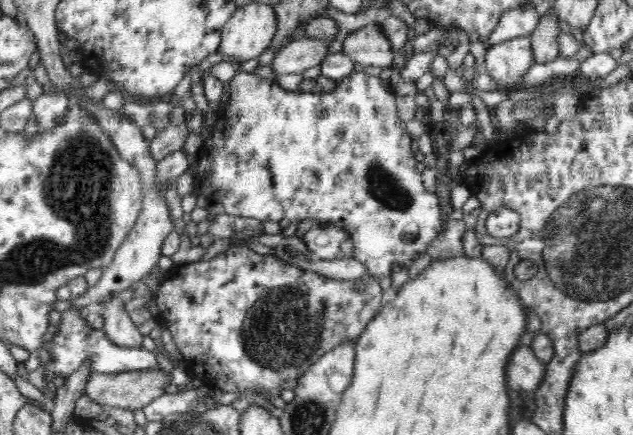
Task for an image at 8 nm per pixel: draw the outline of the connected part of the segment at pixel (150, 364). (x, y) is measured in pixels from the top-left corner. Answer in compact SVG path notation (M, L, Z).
M75 308L61 312L62 320L58 325L52 339L49 350L49 359L45 365L45 381L51 381L55 375L61 375L64 379L75 373L83 361L90 359L92 373L116 374L126 371L152 370L159 368L155 353L141 347L125 347L115 345L107 338L106 332L102 329L94 329L89 326L87 320L83 318L79 310Z

